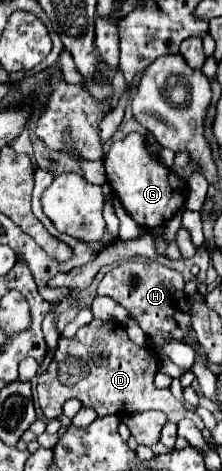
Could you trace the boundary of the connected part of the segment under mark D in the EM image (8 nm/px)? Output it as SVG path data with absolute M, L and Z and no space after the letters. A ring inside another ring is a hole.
M91 321L79 327L79 331L73 337L65 335L59 337L53 361L37 383L39 405L47 419L57 419L63 413L63 403L75 397L85 407L95 409L99 417L131 415L139 411L157 409L167 415L167 421L179 423L181 419L189 417L193 419L197 429L203 429L203 421L193 409L177 401L169 389L155 389L153 377L157 373L157 367L159 367L157 353L133 345L121 323Z

